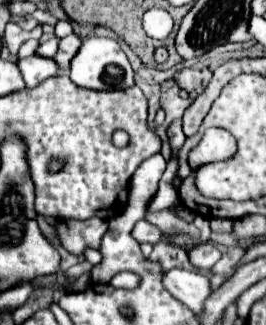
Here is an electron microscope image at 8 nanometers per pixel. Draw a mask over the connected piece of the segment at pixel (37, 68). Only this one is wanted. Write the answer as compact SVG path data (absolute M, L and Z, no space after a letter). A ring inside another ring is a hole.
M36 55L26 57L26 59L18 59L16 65L18 65L28 89L36 87L44 79L58 73L58 67L56 67L56 63L52 59L42 59L42 57L36 57Z

